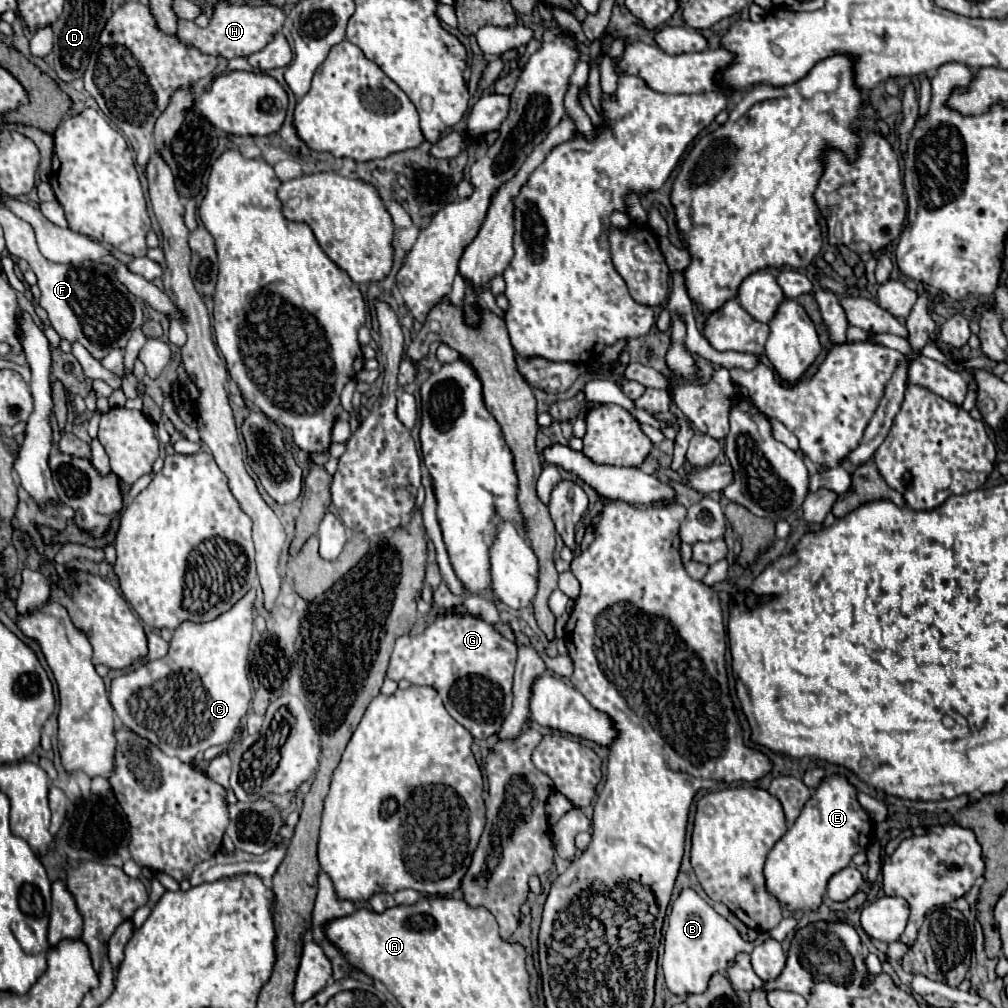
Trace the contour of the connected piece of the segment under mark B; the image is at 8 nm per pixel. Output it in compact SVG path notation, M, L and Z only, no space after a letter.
M684 888L676 898L676 902L672 904L672 912L668 918L668 932L664 936L662 968L666 984L670 992L676 994L704 992L714 972L724 972L738 952L750 952L750 948L754 946L746 942L726 918L722 918L692 888Z

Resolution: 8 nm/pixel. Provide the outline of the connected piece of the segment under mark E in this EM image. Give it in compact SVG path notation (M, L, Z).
M826 776L804 804L796 822L770 850L764 866L768 892L788 910L816 910L822 904L830 876L846 868L854 854L864 852L870 836L872 818L860 806L856 788L844 776Z

